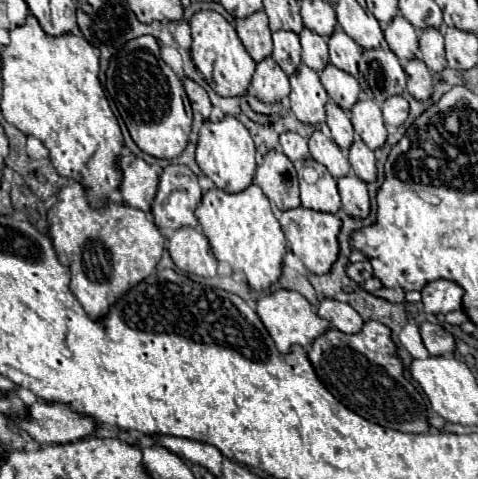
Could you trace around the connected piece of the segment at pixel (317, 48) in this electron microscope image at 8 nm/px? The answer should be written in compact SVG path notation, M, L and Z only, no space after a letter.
M303 30L299 34L299 38L301 38L301 46L303 46L303 54L301 54L303 64L307 64L315 72L321 72L329 64L327 38L313 34L311 30Z

